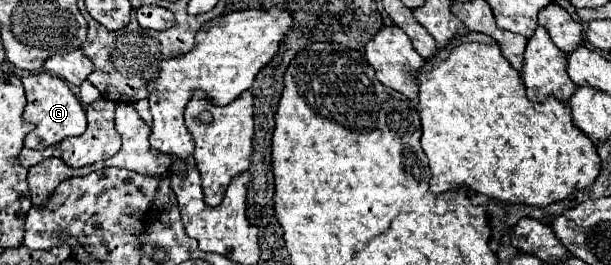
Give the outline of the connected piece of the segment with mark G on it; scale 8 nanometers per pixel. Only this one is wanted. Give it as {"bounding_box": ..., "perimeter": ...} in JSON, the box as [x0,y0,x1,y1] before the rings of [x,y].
{"bounding_box":[23,72,87,150],"perimeter":[[[47,72],[29,74],[23,78],[25,94],[27,94],[27,106],[25,106],[25,120],[35,124],[35,130],[27,134],[25,146],[33,150],[43,150],[47,146],[57,146],[63,138],[69,136],[81,136],[87,128],[85,110],[77,96],[71,92],[71,88],[57,76],[51,76]]]}

